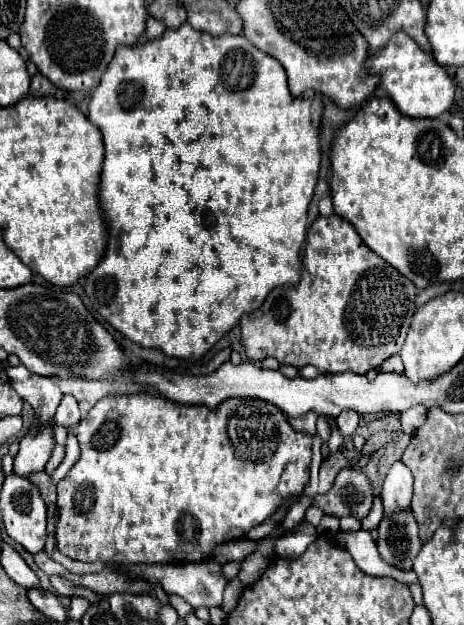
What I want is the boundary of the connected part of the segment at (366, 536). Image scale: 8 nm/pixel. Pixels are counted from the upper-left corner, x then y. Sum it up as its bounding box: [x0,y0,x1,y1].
[338,528,418,586]

